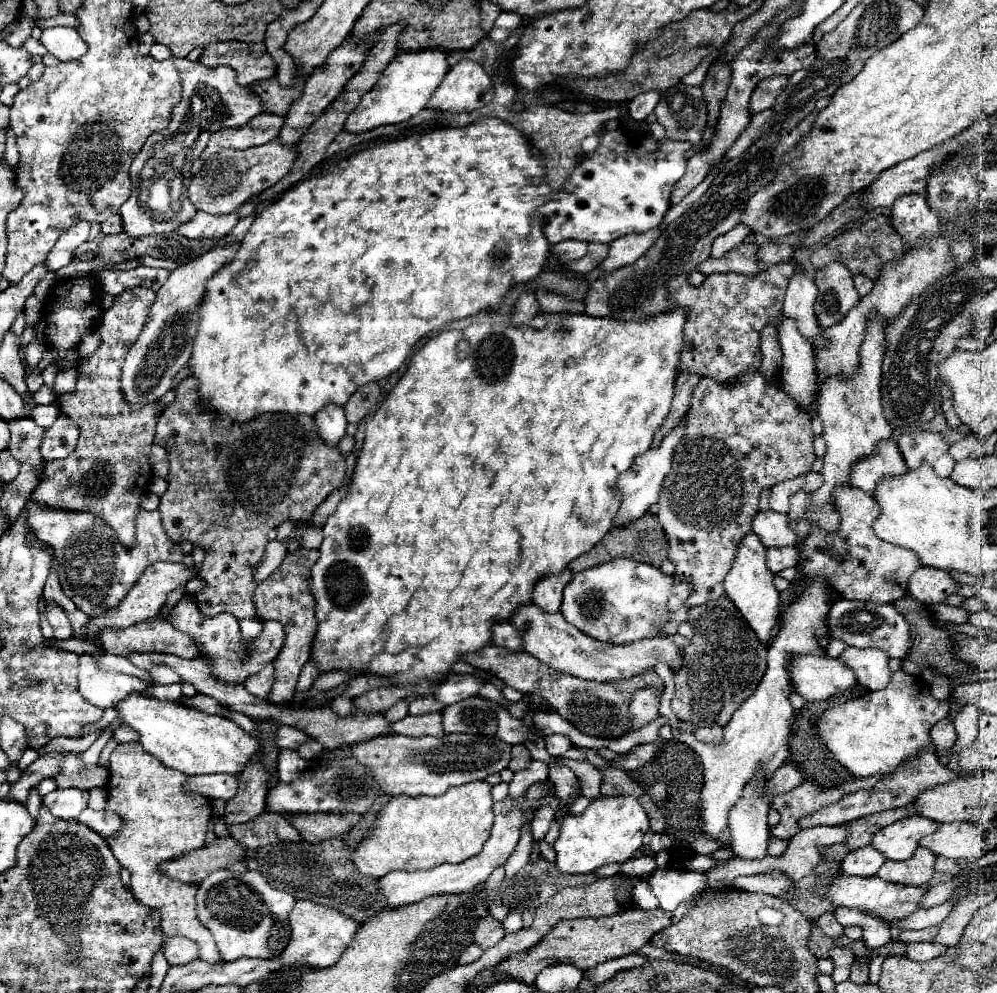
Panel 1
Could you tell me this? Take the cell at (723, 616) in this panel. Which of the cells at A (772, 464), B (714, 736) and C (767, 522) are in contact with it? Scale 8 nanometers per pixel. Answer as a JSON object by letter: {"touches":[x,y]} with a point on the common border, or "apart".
{"A":{"touches":[707,601]},"B":{"touches":[710,726]},"C":"apart"}

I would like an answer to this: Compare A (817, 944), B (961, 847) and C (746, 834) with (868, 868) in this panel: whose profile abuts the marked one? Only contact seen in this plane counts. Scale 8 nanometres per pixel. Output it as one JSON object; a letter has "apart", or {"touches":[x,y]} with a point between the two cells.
{"A":"apart","B":"apart","C":"apart"}

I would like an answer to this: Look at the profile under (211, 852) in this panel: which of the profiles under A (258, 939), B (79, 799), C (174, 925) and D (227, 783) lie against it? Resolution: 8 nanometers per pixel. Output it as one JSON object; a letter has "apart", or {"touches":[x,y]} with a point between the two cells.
{"A":{"touches":[210,873]},"B":"apart","C":{"touches":[175,858]},"D":"apart"}

